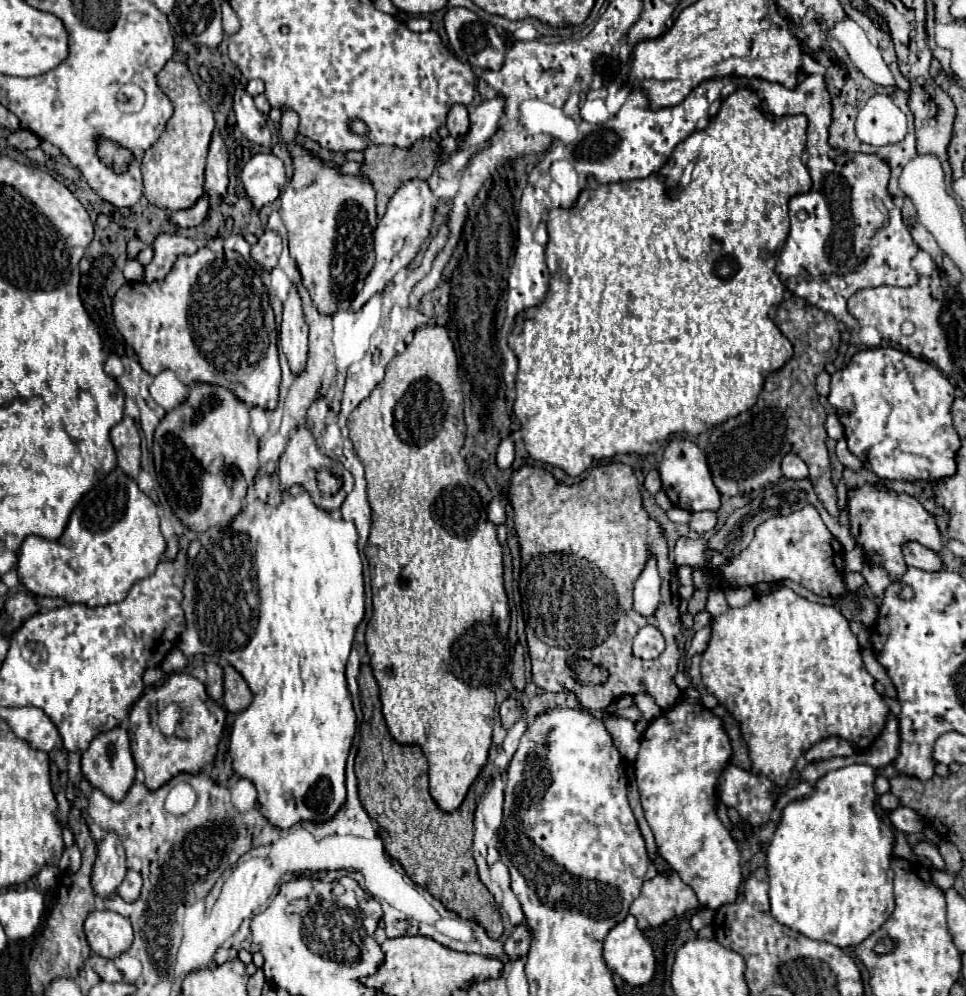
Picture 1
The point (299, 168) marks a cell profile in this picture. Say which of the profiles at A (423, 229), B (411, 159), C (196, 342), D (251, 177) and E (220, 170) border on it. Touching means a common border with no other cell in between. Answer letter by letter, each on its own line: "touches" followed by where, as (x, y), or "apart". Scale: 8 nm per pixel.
A: touches (373, 263)
B: touches (375, 192)
C: apart
D: touches (283, 189)
E: apart

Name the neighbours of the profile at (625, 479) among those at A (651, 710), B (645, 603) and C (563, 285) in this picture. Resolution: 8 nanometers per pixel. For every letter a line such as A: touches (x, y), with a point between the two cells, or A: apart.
A: touches (651, 696)
B: touches (636, 580)
C: touches (542, 464)

